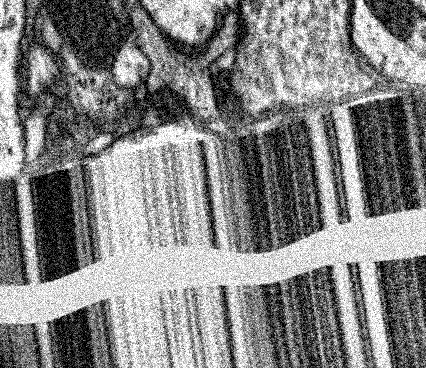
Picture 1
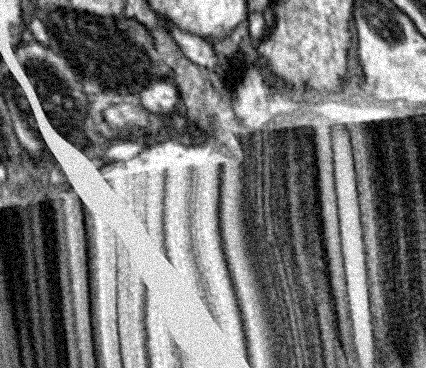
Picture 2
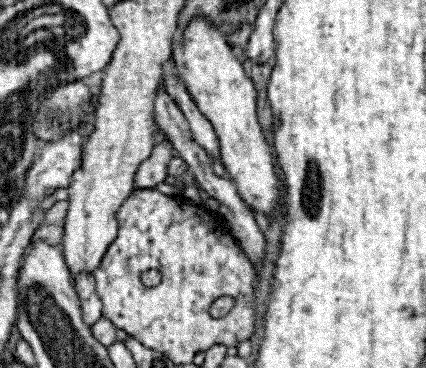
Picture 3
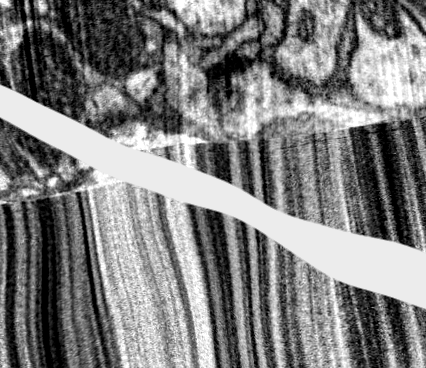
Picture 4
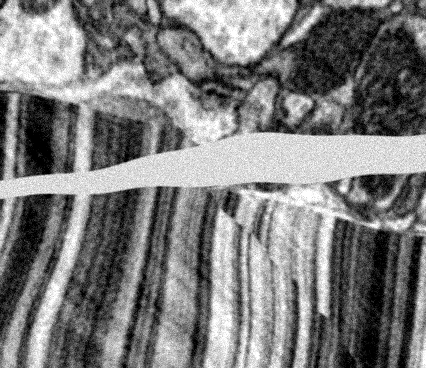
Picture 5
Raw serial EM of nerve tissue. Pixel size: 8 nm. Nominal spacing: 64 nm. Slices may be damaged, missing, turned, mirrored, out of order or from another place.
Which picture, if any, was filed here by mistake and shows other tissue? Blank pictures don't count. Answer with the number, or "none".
3

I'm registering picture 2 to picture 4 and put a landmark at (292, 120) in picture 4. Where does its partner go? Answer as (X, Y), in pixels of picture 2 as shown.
(291, 112)

